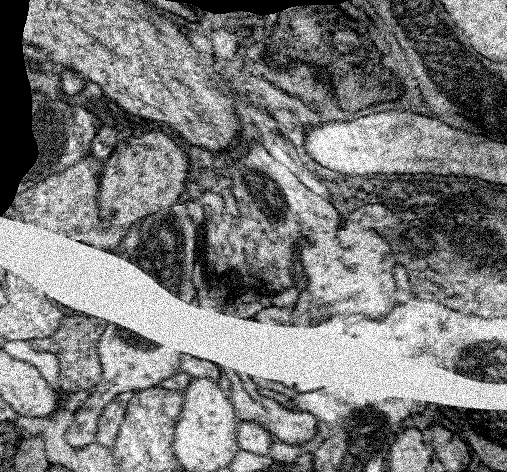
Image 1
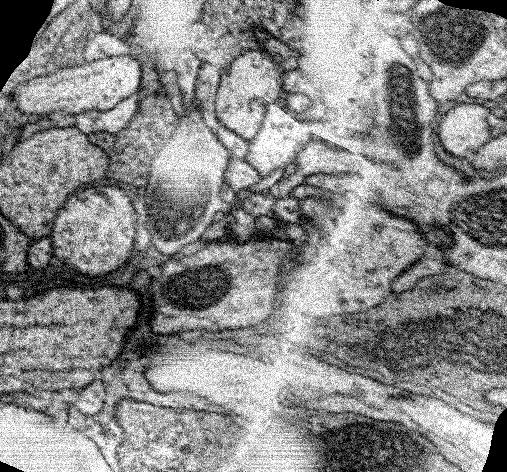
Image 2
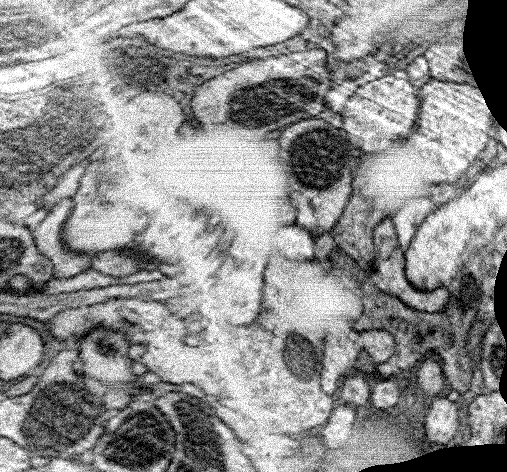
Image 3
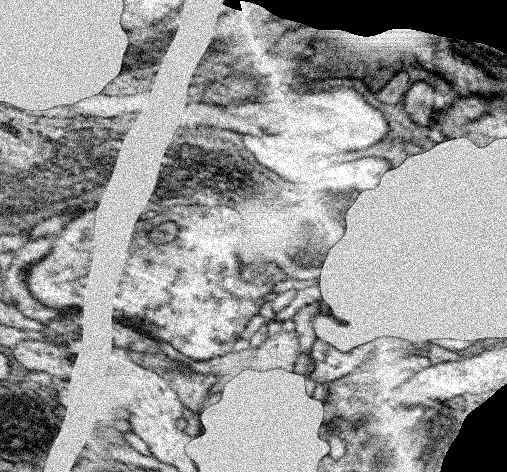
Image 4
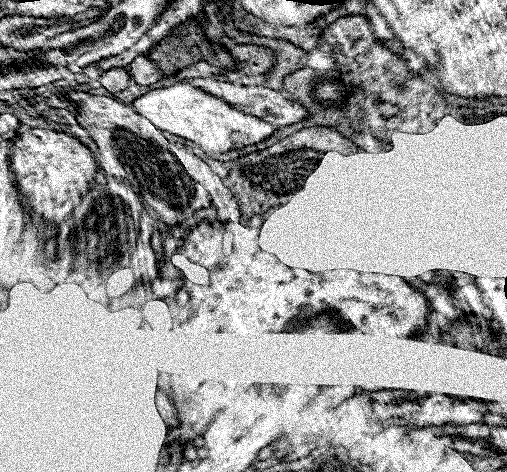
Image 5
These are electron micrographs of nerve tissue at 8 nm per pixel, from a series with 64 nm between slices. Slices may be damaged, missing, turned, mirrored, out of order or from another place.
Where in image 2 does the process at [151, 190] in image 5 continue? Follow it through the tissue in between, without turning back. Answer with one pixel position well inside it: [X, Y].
[228, 284]

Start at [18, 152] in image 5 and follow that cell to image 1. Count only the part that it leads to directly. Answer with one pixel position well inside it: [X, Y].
[142, 178]

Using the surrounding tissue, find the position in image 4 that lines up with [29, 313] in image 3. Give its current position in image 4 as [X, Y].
[2, 336]

